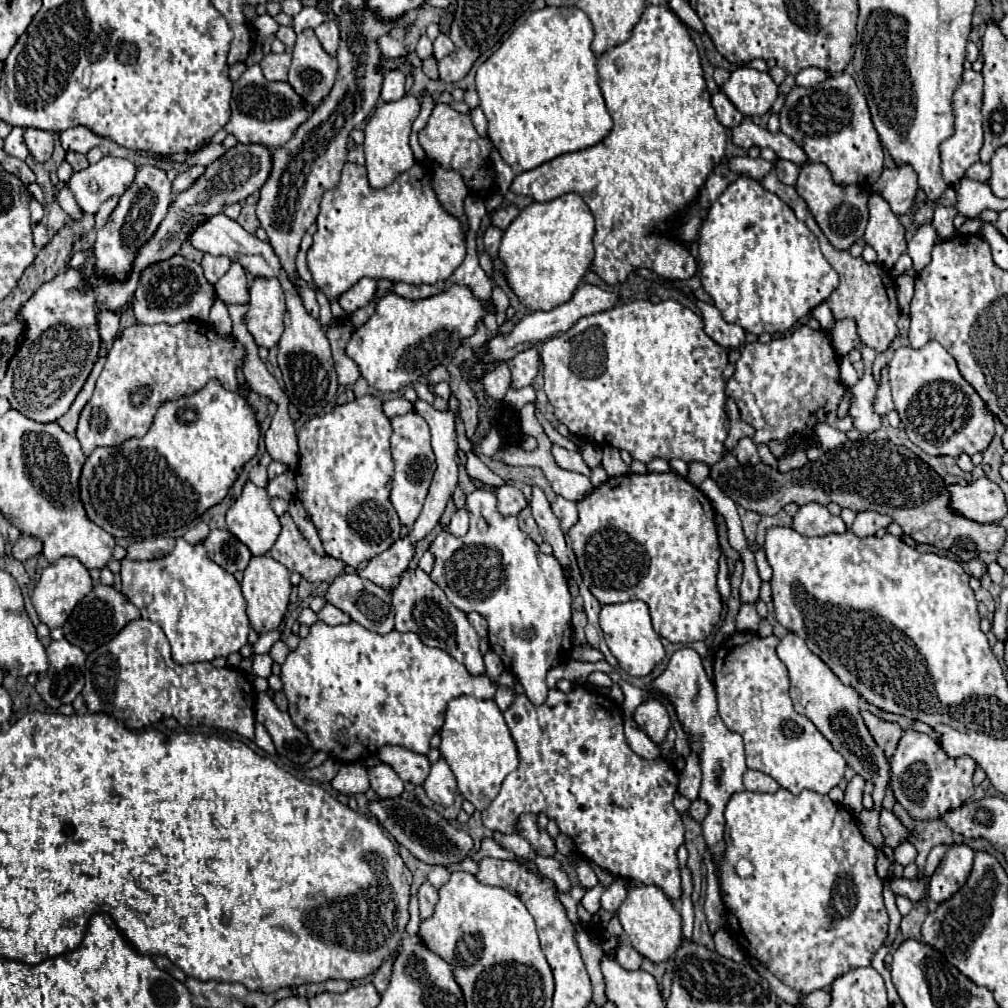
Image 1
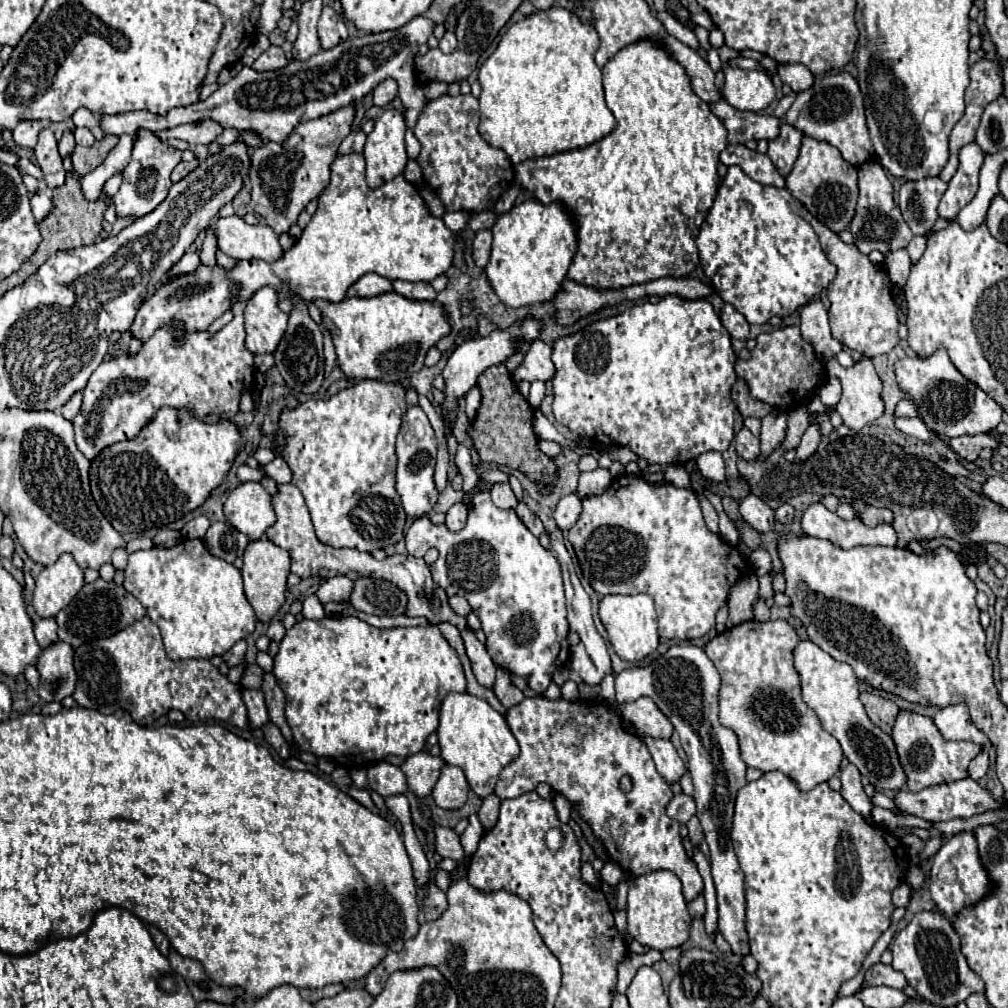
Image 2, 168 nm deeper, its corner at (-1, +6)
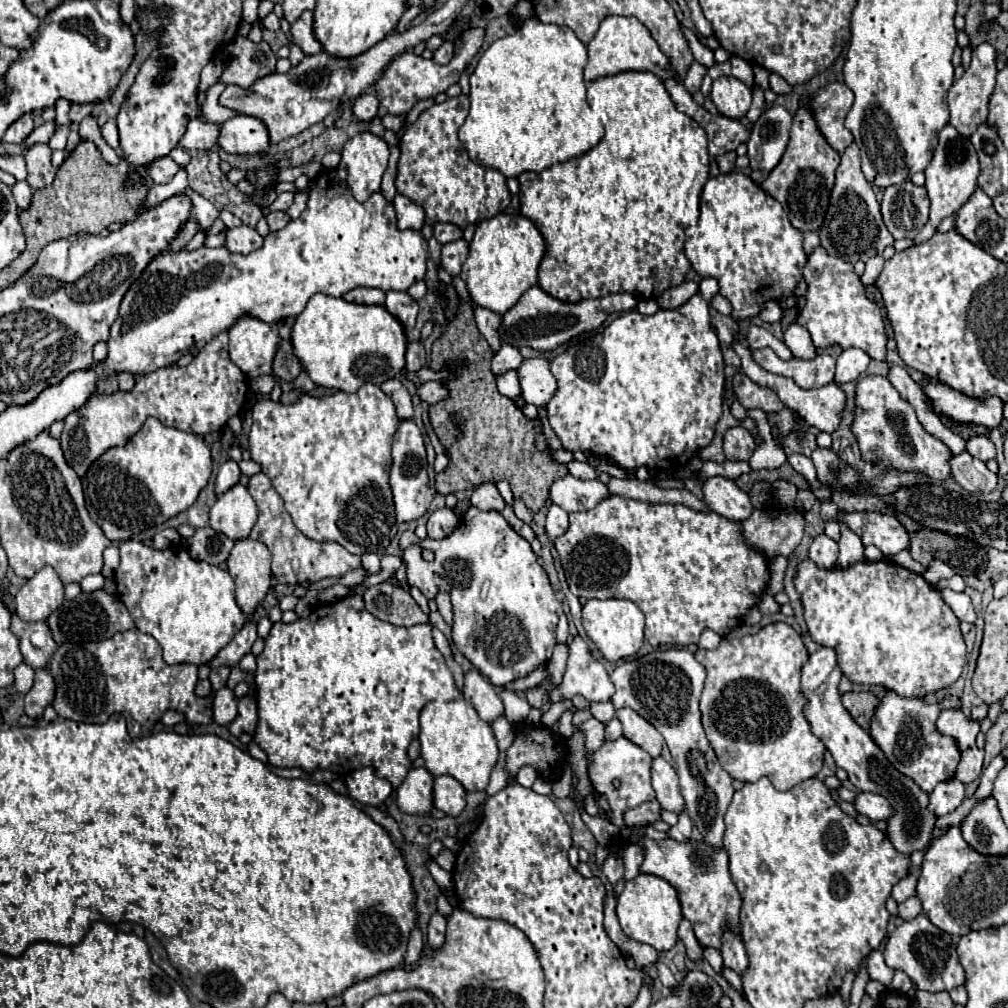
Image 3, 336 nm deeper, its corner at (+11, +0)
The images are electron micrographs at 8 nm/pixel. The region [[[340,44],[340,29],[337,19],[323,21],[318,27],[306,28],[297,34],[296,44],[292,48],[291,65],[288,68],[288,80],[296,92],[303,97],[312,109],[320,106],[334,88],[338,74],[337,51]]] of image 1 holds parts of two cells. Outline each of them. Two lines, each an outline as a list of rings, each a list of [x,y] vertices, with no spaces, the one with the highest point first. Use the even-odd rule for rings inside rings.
[[[337,19],[323,21],[321,25],[314,28],[316,37],[320,40],[322,48],[328,55],[337,58],[340,44],[340,29]]]
[[[306,28],[297,34],[296,44],[292,48],[291,55],[287,82],[296,88],[296,92],[310,104],[312,109],[315,109],[322,104],[334,88],[338,74],[338,60],[324,51],[312,28]]]

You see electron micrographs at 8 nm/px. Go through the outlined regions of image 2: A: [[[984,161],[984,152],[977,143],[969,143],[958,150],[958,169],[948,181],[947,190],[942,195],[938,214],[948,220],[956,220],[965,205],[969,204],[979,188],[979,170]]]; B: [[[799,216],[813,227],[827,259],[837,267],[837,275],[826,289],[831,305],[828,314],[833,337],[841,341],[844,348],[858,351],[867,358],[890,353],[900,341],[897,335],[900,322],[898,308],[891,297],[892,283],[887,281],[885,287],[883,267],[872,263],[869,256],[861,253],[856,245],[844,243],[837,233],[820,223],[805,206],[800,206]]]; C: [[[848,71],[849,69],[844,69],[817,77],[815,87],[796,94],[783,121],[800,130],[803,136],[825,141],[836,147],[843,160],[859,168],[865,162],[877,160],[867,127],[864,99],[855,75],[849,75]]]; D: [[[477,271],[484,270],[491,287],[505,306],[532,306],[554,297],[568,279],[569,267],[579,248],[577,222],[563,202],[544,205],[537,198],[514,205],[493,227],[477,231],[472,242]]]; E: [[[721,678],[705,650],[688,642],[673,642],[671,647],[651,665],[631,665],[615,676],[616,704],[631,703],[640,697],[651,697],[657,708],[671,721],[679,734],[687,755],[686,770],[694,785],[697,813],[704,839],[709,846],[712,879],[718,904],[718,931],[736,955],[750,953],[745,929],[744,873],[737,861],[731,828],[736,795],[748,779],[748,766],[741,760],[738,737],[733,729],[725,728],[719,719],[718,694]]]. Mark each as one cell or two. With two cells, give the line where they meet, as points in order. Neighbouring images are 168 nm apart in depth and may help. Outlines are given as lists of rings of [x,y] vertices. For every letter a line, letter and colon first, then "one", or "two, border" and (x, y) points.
A: one
B: one
C: one
D: two, border (491, 230), (491, 248), (484, 269)
E: one

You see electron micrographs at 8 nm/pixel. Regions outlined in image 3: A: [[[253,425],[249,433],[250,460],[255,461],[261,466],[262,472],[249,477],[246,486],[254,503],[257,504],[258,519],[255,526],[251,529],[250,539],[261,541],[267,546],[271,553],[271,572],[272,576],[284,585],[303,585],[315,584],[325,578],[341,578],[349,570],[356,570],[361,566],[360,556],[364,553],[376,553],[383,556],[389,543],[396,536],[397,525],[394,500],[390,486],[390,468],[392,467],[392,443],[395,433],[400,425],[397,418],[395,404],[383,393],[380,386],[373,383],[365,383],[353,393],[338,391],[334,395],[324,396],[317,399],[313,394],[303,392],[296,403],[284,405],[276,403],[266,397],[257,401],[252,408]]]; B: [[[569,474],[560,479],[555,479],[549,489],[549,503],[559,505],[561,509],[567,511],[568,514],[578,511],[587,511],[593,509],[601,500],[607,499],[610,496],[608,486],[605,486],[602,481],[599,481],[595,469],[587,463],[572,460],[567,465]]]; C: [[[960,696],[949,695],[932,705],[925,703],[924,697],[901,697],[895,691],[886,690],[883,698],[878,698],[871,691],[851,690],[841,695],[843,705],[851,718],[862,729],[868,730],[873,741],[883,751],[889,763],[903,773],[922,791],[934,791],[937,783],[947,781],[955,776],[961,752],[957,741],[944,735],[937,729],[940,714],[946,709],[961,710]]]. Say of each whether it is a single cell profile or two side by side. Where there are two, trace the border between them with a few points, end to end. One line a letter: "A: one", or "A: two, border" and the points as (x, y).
A: two, border (261, 472), (270, 480), (292, 522), (303, 533), (315, 540), (335, 540), (359, 556)
B: two, border (569, 474), (583, 479), (597, 478)
C: two, border (880, 698), (870, 718), (868, 729)

